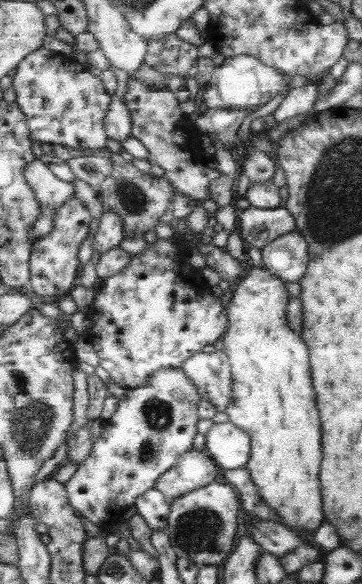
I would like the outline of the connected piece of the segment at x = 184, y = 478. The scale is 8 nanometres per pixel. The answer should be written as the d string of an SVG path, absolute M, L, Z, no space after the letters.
M193 449L181 456L177 466L163 474L157 488L173 500L213 484L222 479L222 474L219 464L206 450Z

